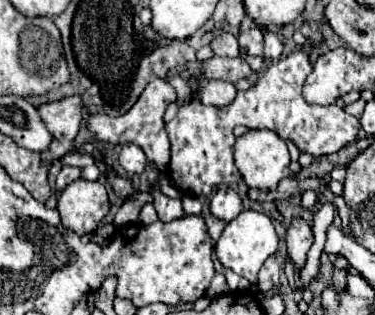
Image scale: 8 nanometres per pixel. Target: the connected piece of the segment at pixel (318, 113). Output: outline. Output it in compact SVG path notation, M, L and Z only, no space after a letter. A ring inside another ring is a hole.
M307 41L303 49L271 63L267 71L259 75L257 83L247 91L237 91L237 97L227 107L205 107L199 101L179 107L179 113L167 125L167 133L171 133L171 153L181 153L181 169L169 169L169 177L179 191L185 191L183 195L209 195L215 187L233 185L241 179L233 156L235 135L231 131L235 125L271 129L281 139L293 141L301 153L309 153L311 157L337 153L357 139L357 117L347 115L337 105L311 105L301 95L303 81L313 71L311 51L317 45L315 41Z

